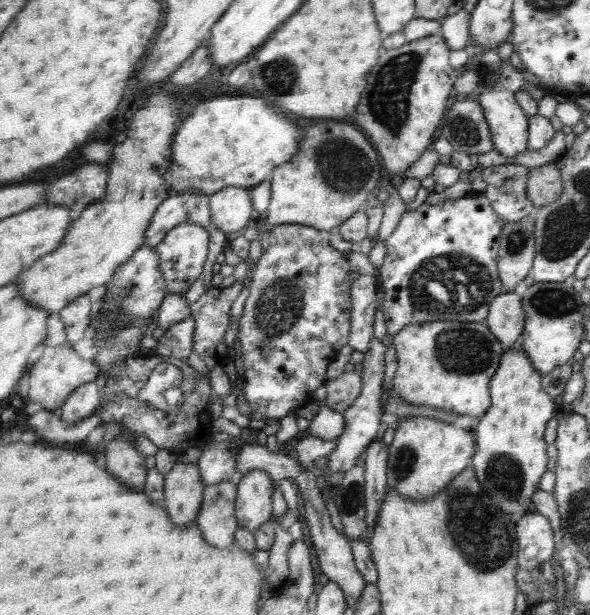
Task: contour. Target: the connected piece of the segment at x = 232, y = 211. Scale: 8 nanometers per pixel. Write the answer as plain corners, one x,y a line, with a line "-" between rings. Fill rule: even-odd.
226,187
211,196
213,223
224,233
236,233
252,225
254,211
258,210
248,189

